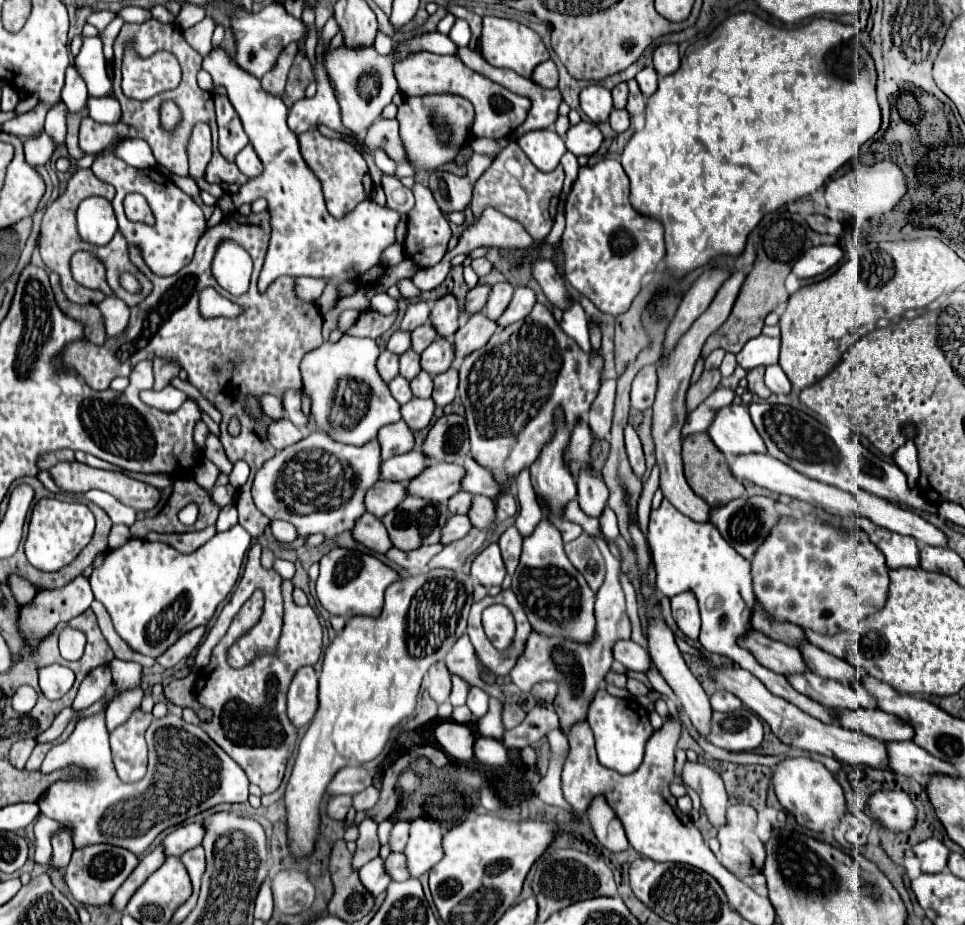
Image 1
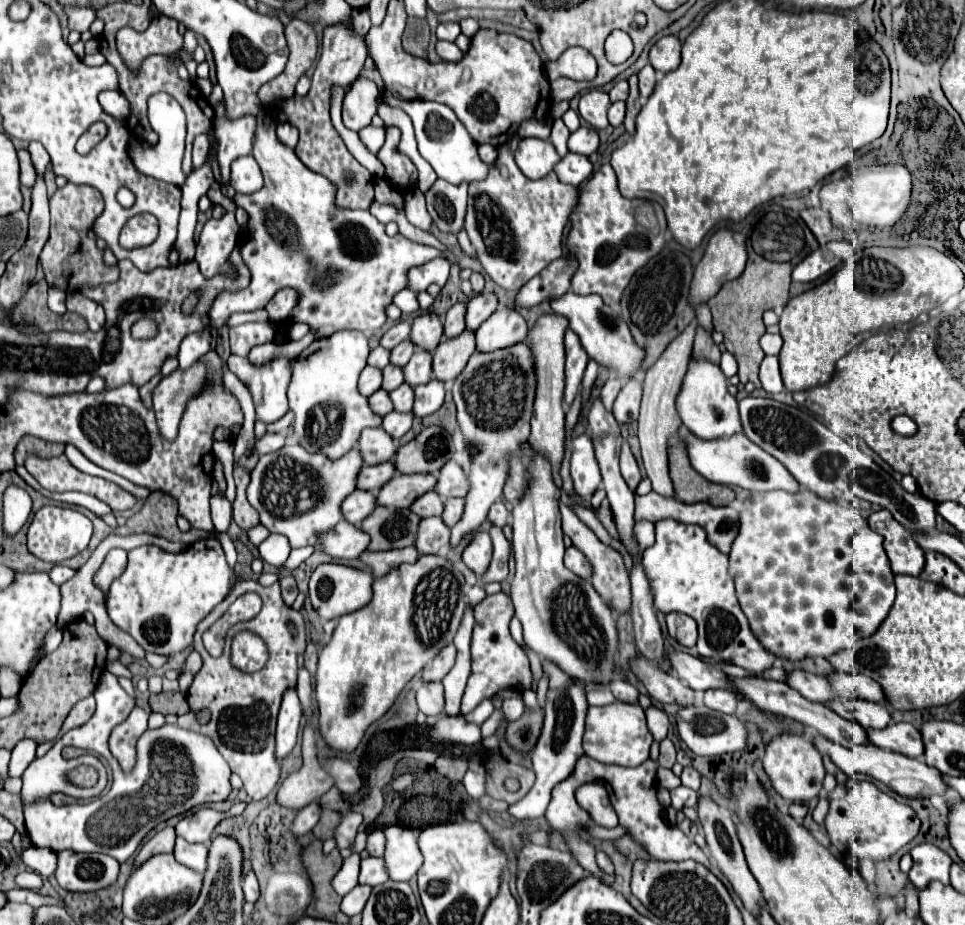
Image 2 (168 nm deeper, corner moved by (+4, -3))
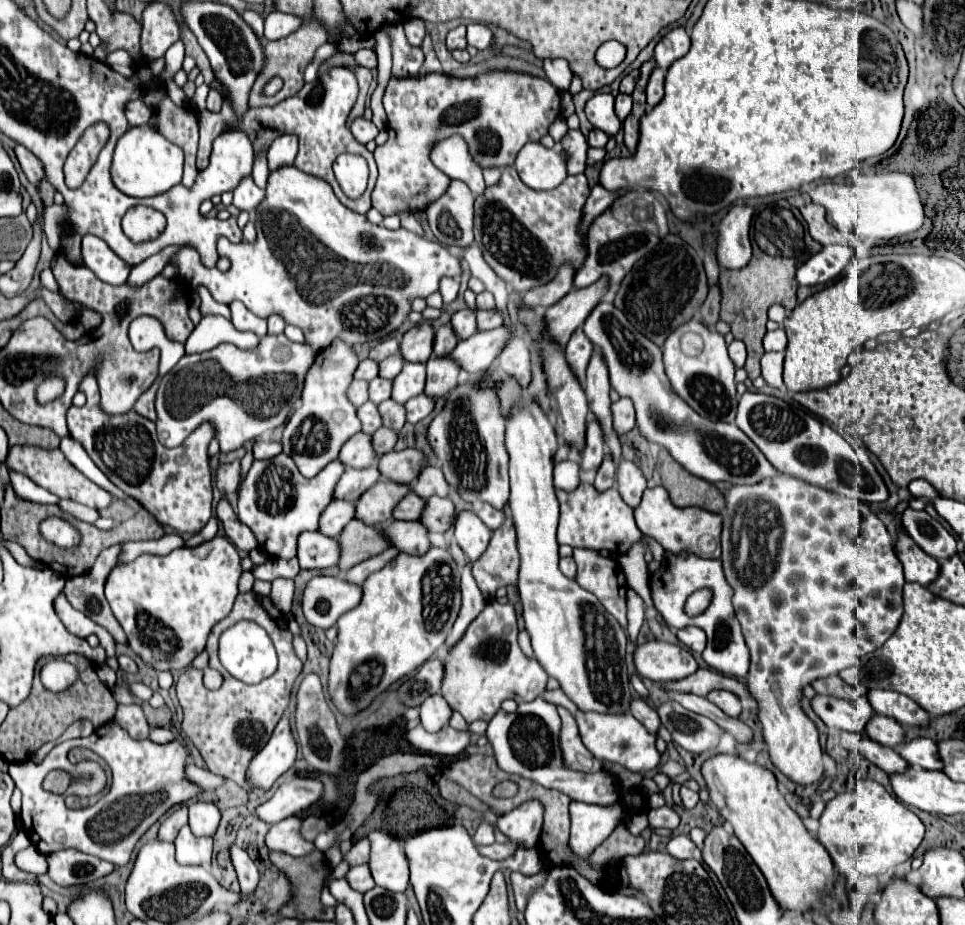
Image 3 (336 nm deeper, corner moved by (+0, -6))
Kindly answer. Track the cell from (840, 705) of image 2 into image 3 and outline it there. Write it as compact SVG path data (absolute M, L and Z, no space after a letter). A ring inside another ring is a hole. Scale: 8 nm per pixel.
M874 715L866 727L868 737L884 747L898 747L904 741L904 729L894 719L888 719L884 715Z

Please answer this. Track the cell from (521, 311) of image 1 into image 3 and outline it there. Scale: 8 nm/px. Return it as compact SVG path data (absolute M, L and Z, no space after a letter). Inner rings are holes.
M498 327L492 331L478 331L470 339L464 339L450 353L450 359L460 365L462 371L480 375L486 371L494 359L498 359L502 347L506 345L508 329Z

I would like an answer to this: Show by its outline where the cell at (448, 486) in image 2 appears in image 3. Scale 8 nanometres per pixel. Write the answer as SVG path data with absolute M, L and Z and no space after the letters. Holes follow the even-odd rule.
M422 467L416 483L410 483L412 493L416 493L422 499L428 499L430 495L438 495L438 497L446 497L446 479L442 475L442 471L438 471L438 467Z

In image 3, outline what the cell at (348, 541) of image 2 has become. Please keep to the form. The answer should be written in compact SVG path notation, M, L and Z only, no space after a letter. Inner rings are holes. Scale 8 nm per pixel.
M306 531L298 537L298 563L300 569L326 569L338 563L340 545L336 539Z

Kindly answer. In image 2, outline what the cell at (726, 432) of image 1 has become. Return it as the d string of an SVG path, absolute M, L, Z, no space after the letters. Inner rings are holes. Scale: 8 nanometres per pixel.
M692 358L690 368L684 376L682 390L678 394L676 408L678 408L678 414L684 422L684 426L690 432L694 432L694 436L700 436L702 440L720 440L722 436L742 434L742 422L738 416L738 402L726 390L726 376L722 374L720 366L714 366L706 360Z

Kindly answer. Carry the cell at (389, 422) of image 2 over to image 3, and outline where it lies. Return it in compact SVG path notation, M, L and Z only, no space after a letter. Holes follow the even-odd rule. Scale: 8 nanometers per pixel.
M380 427L380 429L372 435L372 443L374 443L376 455L384 455L384 453L392 451L392 449L394 449L394 443L396 443L396 437L398 437L396 431L386 429L386 427Z

